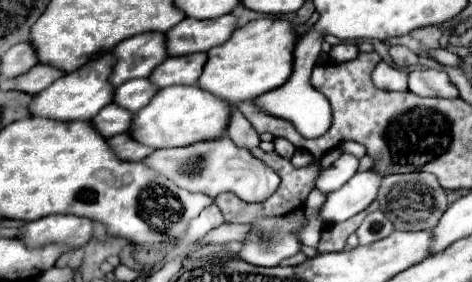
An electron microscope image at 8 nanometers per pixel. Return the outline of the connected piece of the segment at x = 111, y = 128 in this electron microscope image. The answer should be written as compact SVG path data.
M108 104L106 108L102 108L102 112L98 112L98 116L92 120L92 124L96 124L96 128L106 136L116 136L122 134L130 128L134 114L118 104Z

